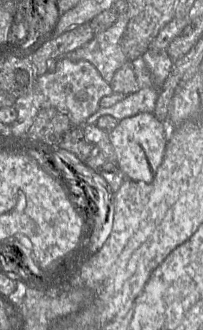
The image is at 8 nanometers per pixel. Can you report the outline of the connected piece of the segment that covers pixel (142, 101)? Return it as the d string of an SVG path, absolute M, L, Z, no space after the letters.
M156 87L142 88L137 92L127 95L124 99L108 108L99 108L87 120L87 125L96 125L97 120L103 115L111 115L118 120L134 116L138 113L153 113L159 95Z

